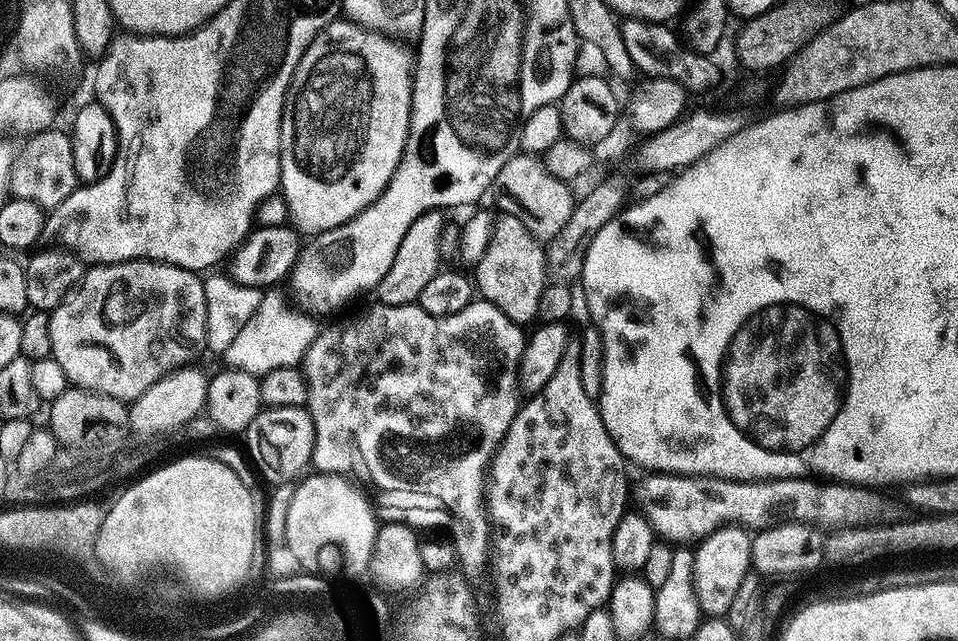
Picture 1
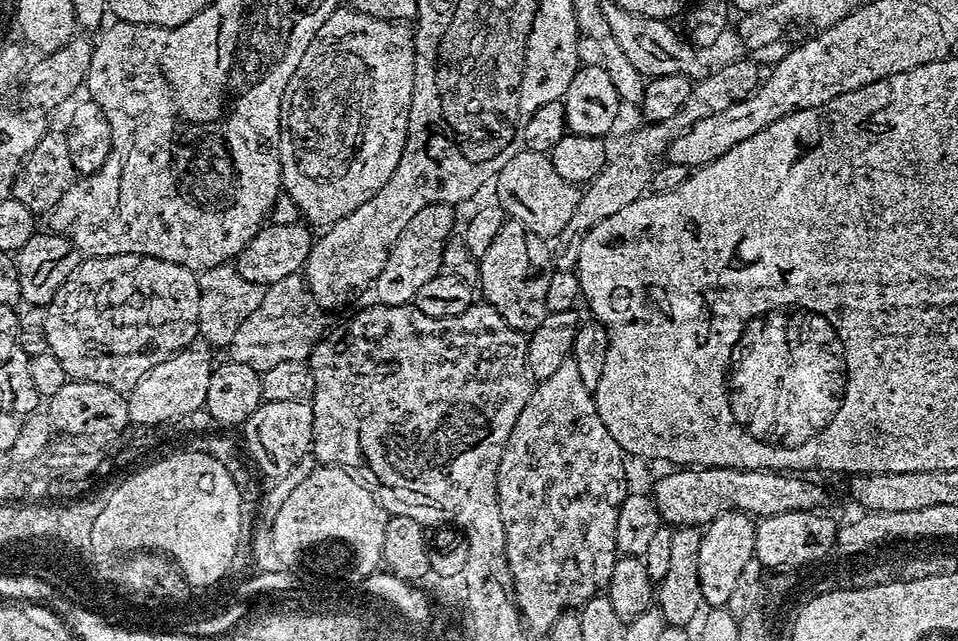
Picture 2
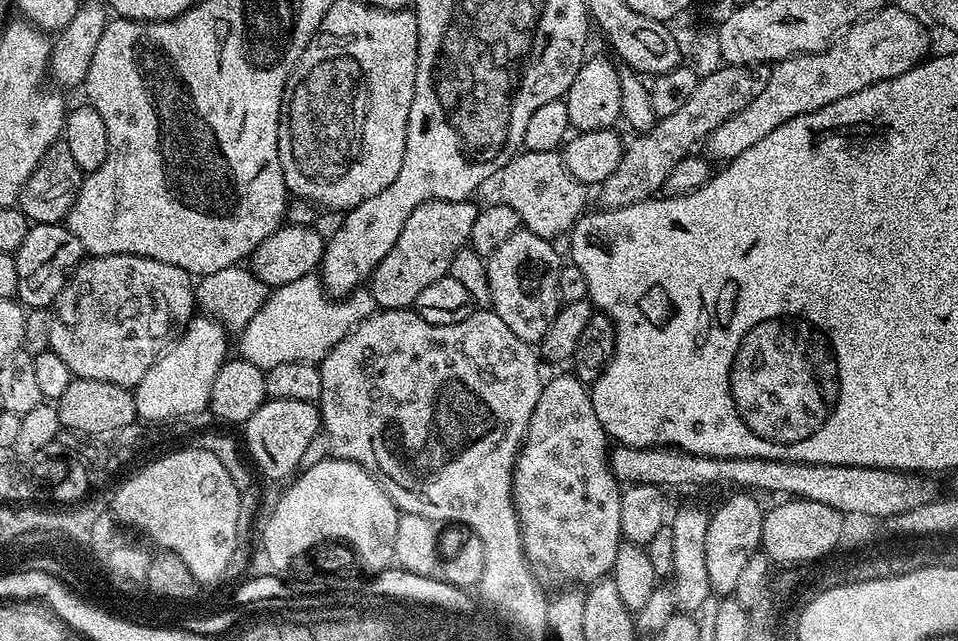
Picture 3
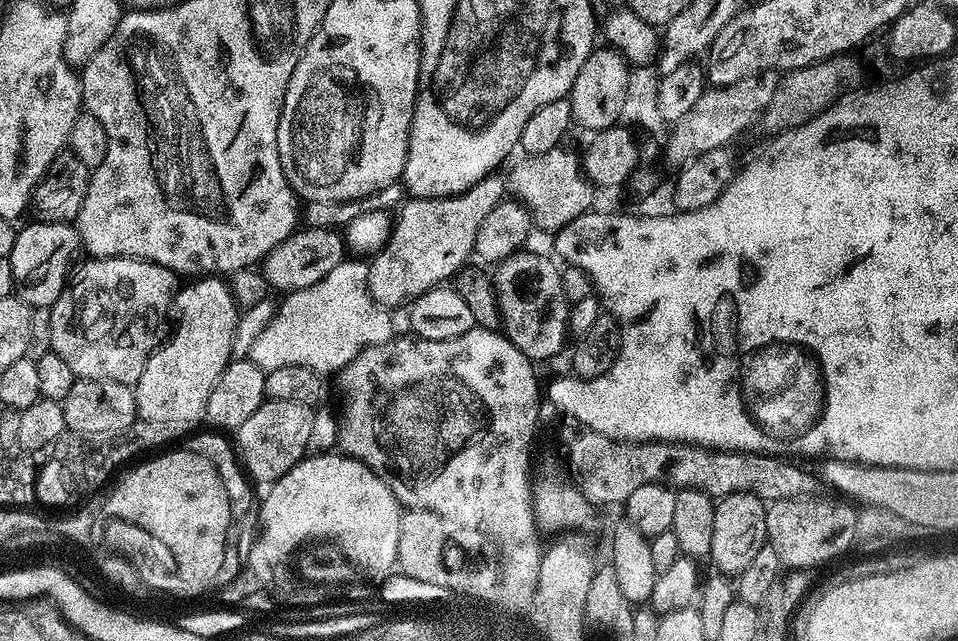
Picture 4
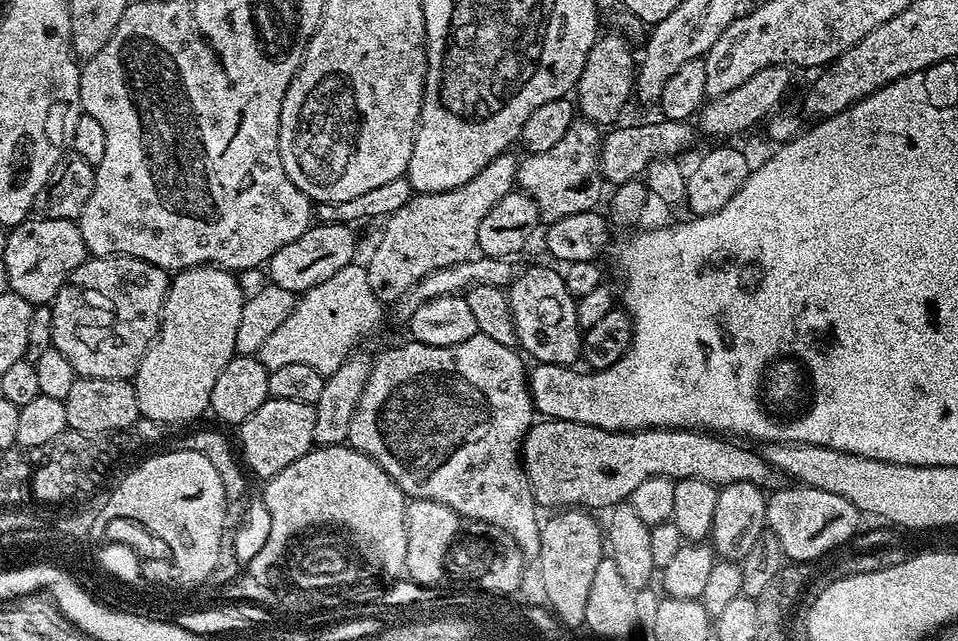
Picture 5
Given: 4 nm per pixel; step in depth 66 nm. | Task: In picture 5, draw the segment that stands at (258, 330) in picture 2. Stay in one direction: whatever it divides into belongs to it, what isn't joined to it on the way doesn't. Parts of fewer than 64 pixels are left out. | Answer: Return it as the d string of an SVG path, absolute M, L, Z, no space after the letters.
M360 262L348 264L333 277L299 295L288 317L257 351L257 359L269 371L289 363L305 363L327 378L349 359L358 341L379 328L384 316L382 308L383 301L370 289L367 267Z

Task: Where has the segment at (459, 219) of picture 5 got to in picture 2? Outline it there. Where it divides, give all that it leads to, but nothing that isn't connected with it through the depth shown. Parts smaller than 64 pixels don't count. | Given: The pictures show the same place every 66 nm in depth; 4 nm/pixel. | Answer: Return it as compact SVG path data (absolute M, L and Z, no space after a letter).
M431 204L422 206L422 210L418 210L410 222L406 222L406 230L402 230L398 242L394 242L386 266L382 266L376 279L374 291L379 303L390 306L412 304L422 285L430 282L430 278L441 275L442 250L446 246L446 238L450 238L457 227L456 216L452 212L455 212L453 205Z

